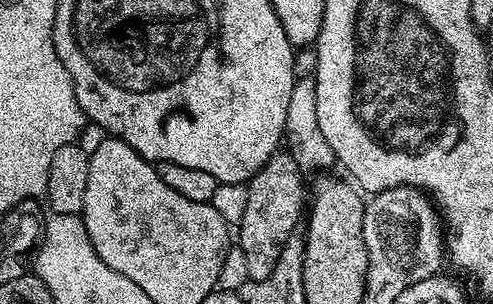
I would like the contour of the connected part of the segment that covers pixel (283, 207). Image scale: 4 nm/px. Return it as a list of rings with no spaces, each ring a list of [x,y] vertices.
[[[278,150],[249,181],[247,206],[243,209],[243,218],[239,225],[239,246],[247,258],[247,274],[250,281],[265,280],[267,274],[275,270],[275,262],[279,262],[279,254],[287,238],[298,231],[303,220],[303,209],[307,204],[304,178],[306,179],[297,159],[288,151]]]

